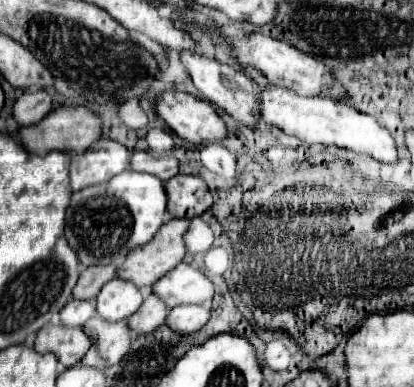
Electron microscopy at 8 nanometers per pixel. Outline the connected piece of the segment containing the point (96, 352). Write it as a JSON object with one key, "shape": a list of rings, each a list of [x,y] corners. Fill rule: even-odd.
{"shape":[[[95,316],[85,324],[83,330],[93,340],[91,350],[81,360],[87,366],[99,366],[105,370],[113,364],[119,364],[131,348],[131,328],[127,326],[127,320],[111,322]]]}

